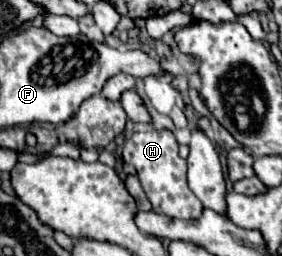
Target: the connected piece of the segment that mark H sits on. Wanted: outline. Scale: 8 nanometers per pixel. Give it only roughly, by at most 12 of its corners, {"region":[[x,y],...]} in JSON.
{"region":[[170,130],[124,142],[156,214],[198,218],[187,162]]}

